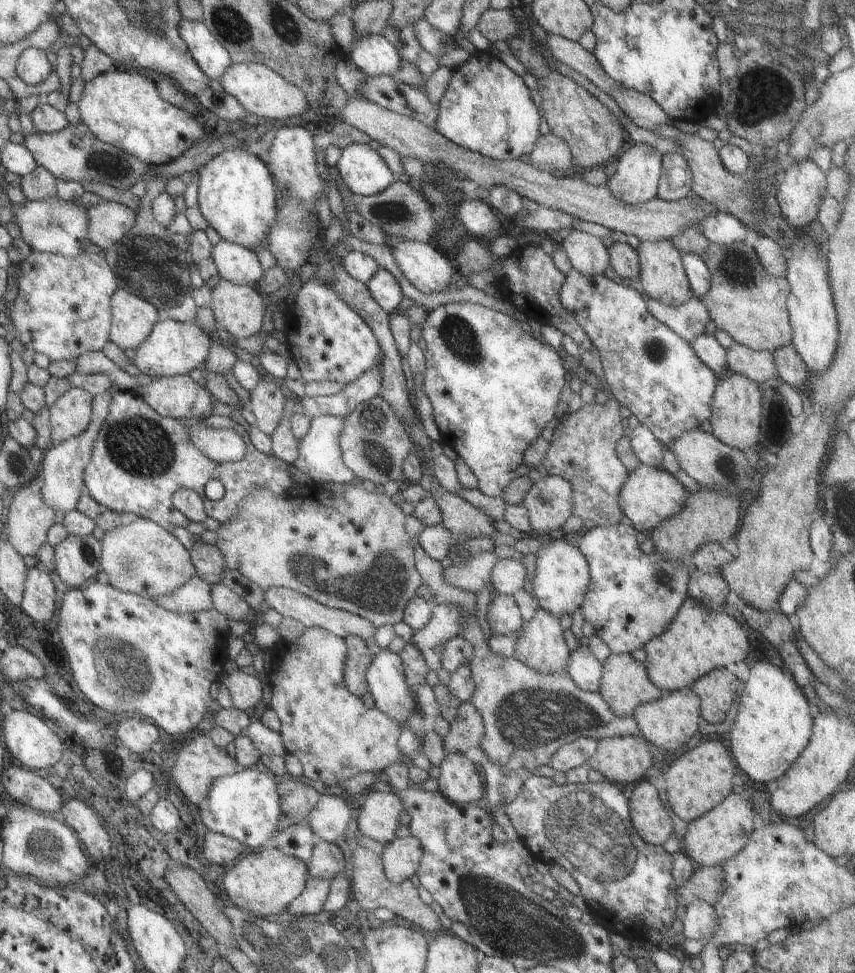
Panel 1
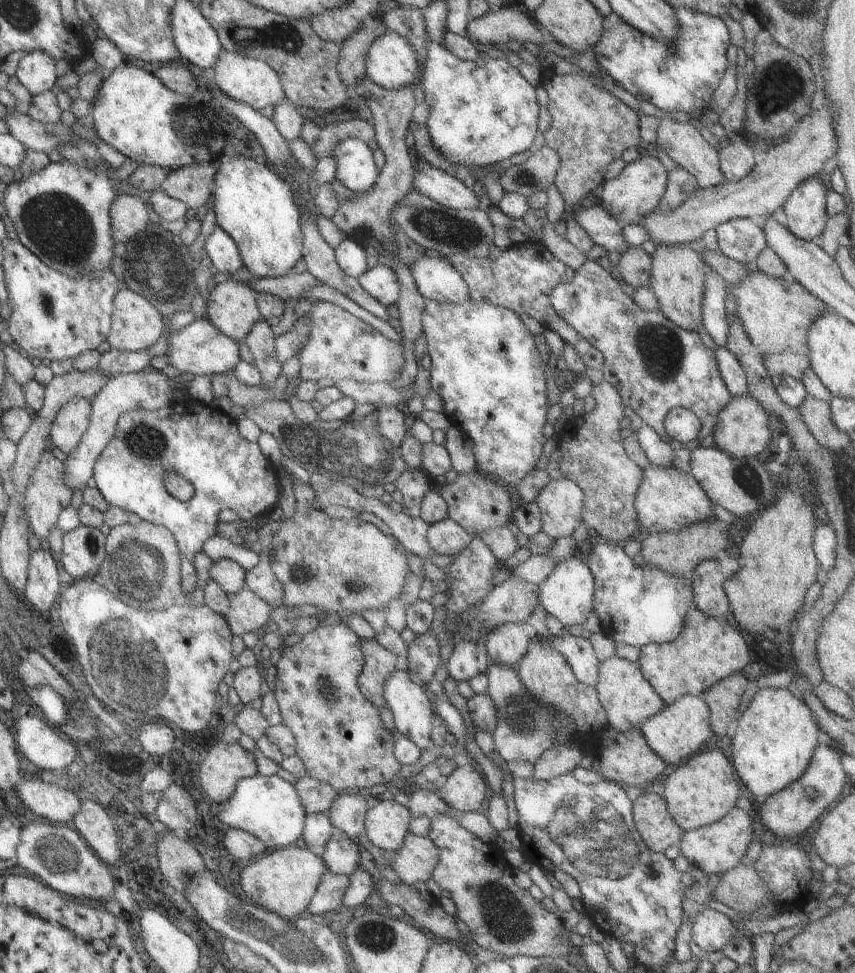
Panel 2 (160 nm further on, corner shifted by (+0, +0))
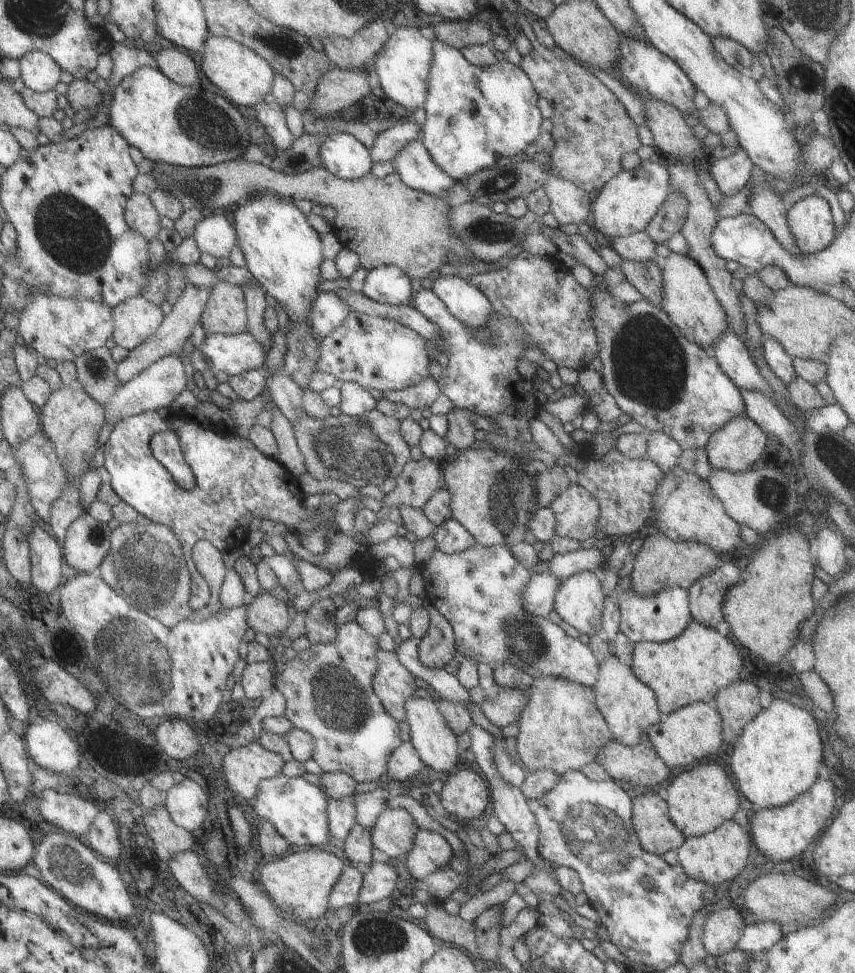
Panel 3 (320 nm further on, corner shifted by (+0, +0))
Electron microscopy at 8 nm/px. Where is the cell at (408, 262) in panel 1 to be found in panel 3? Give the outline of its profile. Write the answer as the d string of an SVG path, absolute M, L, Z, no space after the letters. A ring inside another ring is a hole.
M453 274L438 275L432 282L429 290L437 296L438 300L447 308L447 312L463 324L481 326L487 320L487 314L493 312L487 298L468 284L466 280Z

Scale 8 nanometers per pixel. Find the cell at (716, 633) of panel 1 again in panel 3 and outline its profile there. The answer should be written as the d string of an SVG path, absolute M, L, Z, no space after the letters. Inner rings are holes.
M690 619L687 627L675 639L661 644L640 641L633 646L631 671L655 694L660 714L674 712L685 704L713 701L719 688L734 684L742 674L741 656L737 646L717 630Z

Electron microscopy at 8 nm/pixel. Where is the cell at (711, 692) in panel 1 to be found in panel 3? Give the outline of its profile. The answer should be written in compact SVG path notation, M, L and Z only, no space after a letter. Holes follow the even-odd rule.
M738 680L715 692L711 703L721 720L722 742L733 744L743 726L759 712L761 706L757 699L758 692L759 689L753 683L744 680Z

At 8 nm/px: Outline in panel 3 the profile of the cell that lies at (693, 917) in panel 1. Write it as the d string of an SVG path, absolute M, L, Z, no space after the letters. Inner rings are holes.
M735 909L710 912L703 922L700 937L706 955L717 957L734 949L744 927L742 917Z

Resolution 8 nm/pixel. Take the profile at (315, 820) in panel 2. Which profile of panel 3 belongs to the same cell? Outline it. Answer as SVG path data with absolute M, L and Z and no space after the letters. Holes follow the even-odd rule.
M330 800L326 802L325 816L327 816L325 830L329 834L329 842L339 847L349 828L355 825L355 810L348 800Z

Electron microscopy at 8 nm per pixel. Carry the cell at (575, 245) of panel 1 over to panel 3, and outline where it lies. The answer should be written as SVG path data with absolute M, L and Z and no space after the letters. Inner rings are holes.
M549 175L543 184L543 191L549 199L549 212L559 226L578 226L580 222L585 222L591 210L591 202L581 188Z

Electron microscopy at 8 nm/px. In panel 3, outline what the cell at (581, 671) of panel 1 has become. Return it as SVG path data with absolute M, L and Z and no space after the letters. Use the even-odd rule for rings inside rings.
M474 543L459 553L443 553L435 549L429 554L428 560L417 565L417 569L420 571L423 579L424 601L430 603L433 608L435 608L435 611L439 612L439 615L443 616L444 620L447 620L447 623L451 626L456 650L459 654L462 654L463 657L469 656L469 658L473 658L473 660L477 660L479 663L487 664L489 667L492 667L495 662L509 662L511 666L521 668L524 672L527 672L530 678L535 678L535 676L557 676L557 678L563 678L563 680L571 680L571 682L575 682L575 684L581 684L583 687L593 687L593 684L597 680L599 668L598 662L595 660L589 646L579 642L577 638L567 636L559 626L549 622L546 617L531 616L531 614L527 614L527 612L523 610L523 606L521 606L521 590L523 590L525 582L531 578L531 574L529 574L528 570L523 568L515 558L511 558L511 552L509 552L505 546L499 544L485 546Z

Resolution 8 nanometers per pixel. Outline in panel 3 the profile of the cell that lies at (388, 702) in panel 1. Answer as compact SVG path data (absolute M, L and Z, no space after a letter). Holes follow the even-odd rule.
M411 694L403 702L403 721L409 727L409 742L417 752L417 756L421 758L421 763L441 773L449 772L462 751L459 750L456 735L443 722L439 710L435 707L435 702L431 698L419 698Z

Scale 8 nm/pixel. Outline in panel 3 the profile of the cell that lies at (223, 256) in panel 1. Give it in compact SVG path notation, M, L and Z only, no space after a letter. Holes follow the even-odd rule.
M222 215L203 218L193 230L193 242L200 253L214 258L226 258L235 242L235 234L229 222Z

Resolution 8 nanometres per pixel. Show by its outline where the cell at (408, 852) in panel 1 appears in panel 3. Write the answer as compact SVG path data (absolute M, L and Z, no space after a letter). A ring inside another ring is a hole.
M417 829L411 850L405 856L405 867L411 879L425 878L451 860L452 849L437 832Z

